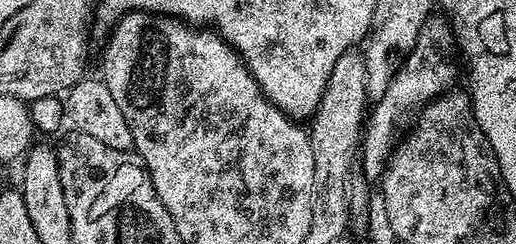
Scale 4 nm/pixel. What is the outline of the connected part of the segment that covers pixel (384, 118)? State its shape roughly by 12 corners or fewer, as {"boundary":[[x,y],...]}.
{"boundary":[[428,18],[362,127],[372,181],[404,114],[456,79],[452,24]]}

